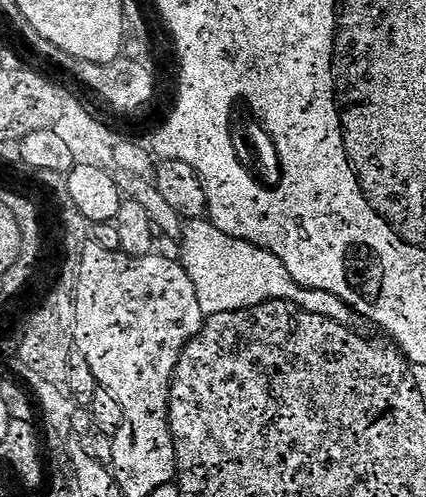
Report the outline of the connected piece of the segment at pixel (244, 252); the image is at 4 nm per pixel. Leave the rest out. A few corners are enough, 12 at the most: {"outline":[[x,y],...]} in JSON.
{"outline":[[210,220],[184,225],[181,261],[204,315],[295,302],[356,332],[365,319],[308,290],[273,252]]}

